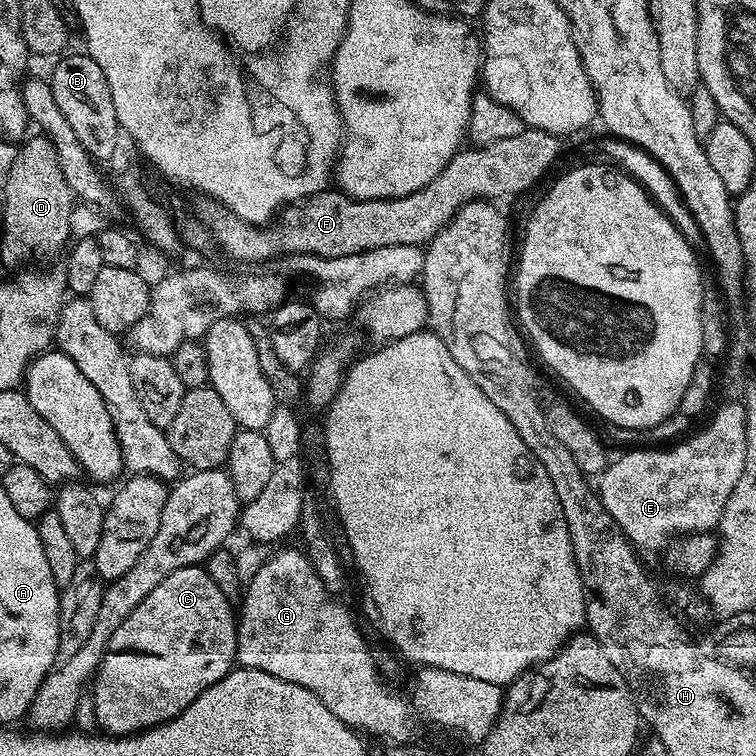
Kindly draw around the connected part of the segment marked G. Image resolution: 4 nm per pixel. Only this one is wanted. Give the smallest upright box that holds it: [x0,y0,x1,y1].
[236,547,413,744]

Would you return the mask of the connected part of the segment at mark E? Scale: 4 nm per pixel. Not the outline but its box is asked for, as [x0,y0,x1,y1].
[598,402,746,549]

